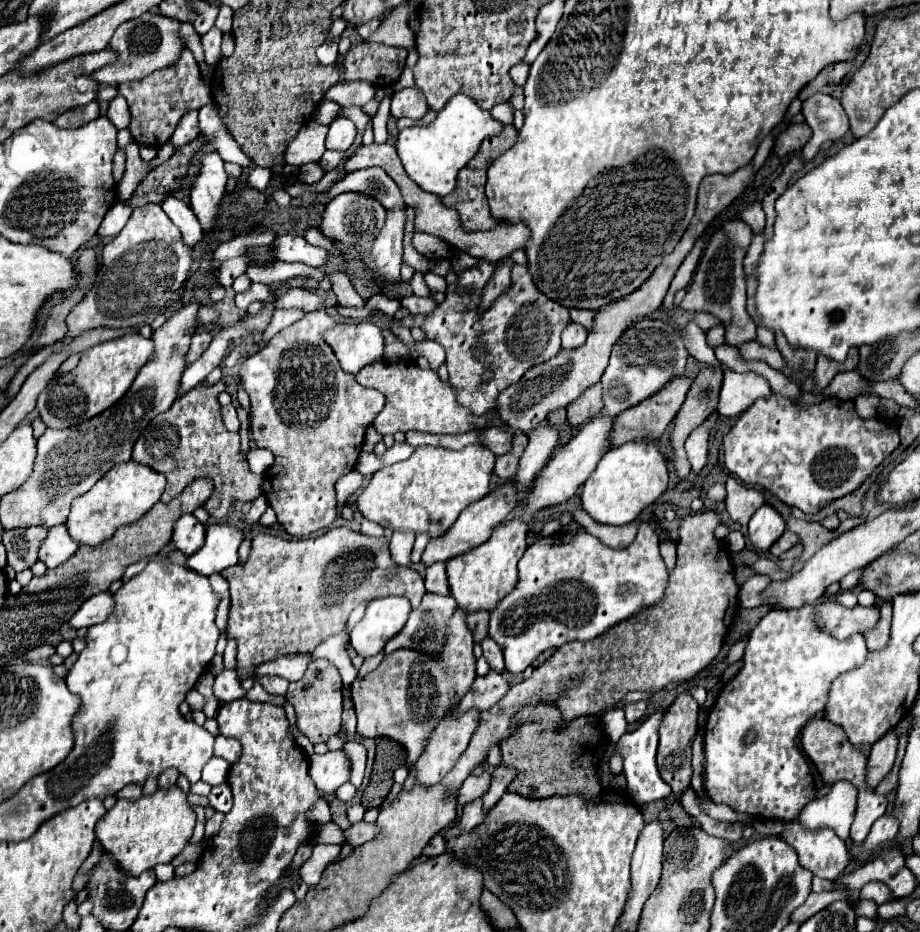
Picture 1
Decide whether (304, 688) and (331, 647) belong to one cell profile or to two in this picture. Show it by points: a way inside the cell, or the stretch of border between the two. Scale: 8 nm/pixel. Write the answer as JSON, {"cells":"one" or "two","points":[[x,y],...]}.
{"cells":"two","points":[[313,659],[326,659],[332,662],[332,664],[334,664],[334,666],[336,666],[336,668],[338,668],[338,670],[340,671],[345,686]]}

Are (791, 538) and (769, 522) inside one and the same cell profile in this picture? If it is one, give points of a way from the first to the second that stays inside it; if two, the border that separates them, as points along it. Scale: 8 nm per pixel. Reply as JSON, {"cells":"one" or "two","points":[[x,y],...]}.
{"cells":"two","points":[[768,552],[770,546],[787,529]]}

